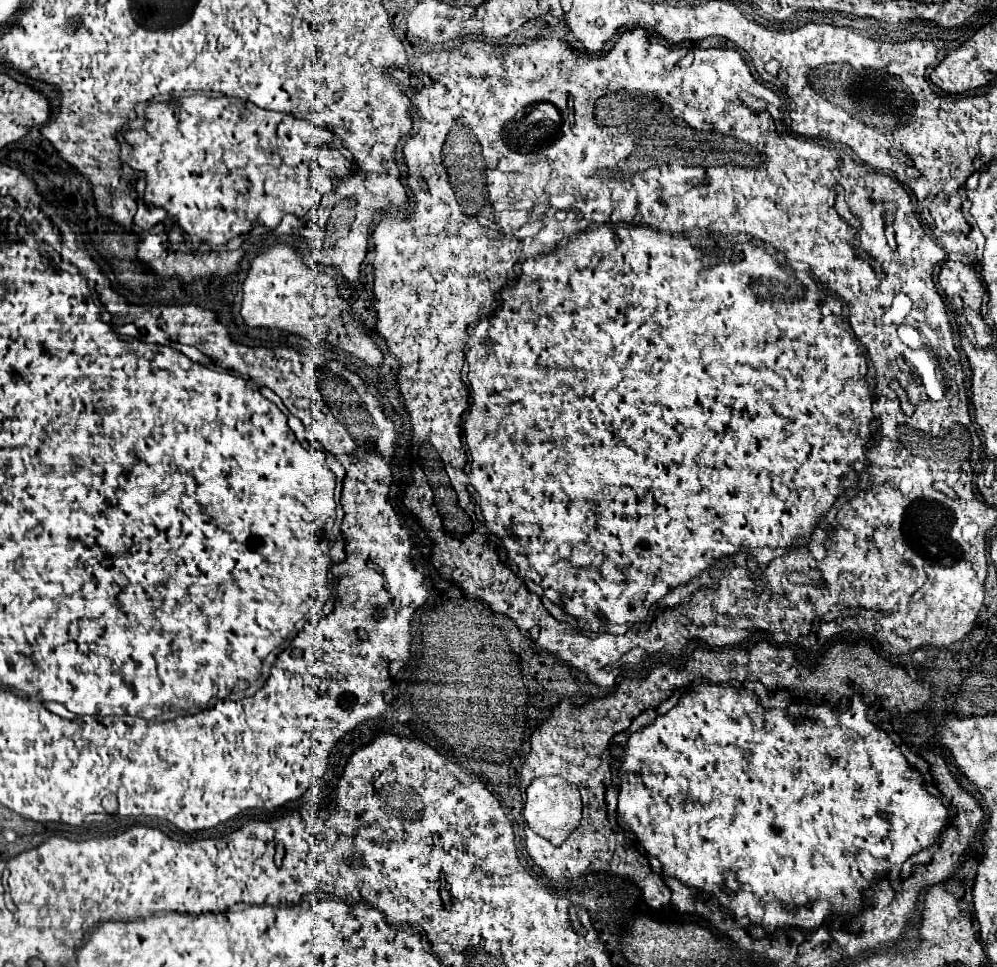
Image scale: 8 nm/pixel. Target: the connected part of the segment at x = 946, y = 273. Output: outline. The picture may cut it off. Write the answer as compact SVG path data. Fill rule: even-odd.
M947 259L942 264L938 284L943 290L941 292L946 299L947 296L960 294L960 281L971 281L971 279L979 279L981 283L980 276L973 266L971 270L971 266L962 264L960 260Z

